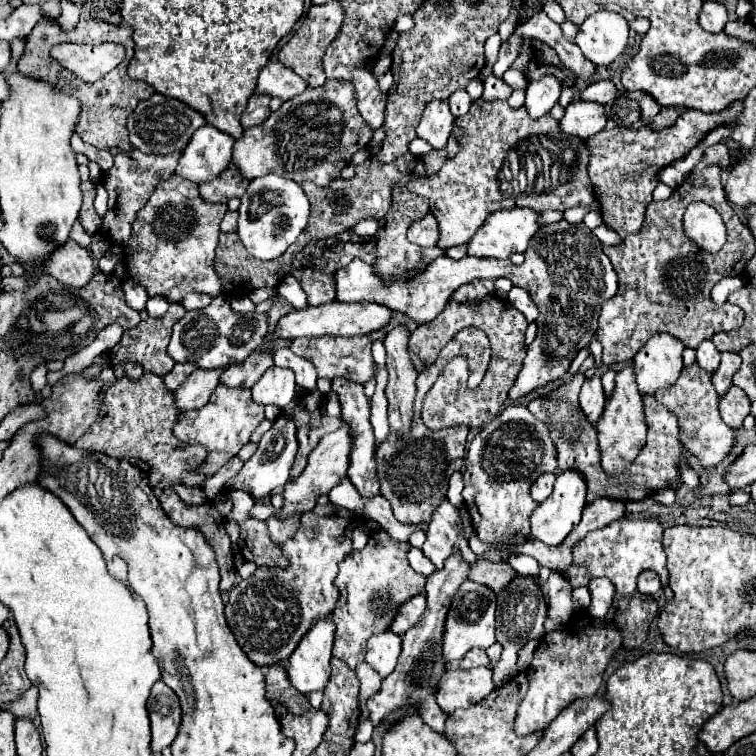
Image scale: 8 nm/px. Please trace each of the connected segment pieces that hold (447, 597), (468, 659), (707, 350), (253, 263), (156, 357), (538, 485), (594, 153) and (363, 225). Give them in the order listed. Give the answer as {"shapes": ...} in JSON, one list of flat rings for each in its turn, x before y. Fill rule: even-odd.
{"shapes":[[[454,553,446,559,444,569,434,571,428,581,426,581,426,601,428,607,416,627,404,633,402,637,402,653,398,659,396,669,382,681,382,689,368,699,368,711,370,711,370,721,374,727,382,723,384,717,398,709,412,707,414,713,418,715,418,703,426,699,428,695,438,693,438,681,446,673,446,661,442,661,442,637,446,629,446,613,450,609,450,601,454,593,458,591,458,585,462,585,470,575,470,563,464,561,462,553]],[[472,649,460,661,460,667,462,669,472,669,472,667,480,667,480,665,490,665,490,659,488,659,488,655,486,655,484,649]],[[706,339,706,341,702,341,702,345,698,345,696,361,698,361,698,365,702,365,702,369,706,369,710,373,716,371,716,367,720,365,720,351,716,349,712,339]],[[222,233,220,235,220,243,216,247,214,267,216,267,216,273,222,279,224,293,228,297,248,297,258,287,276,287,290,273,292,259,294,259,294,255,290,255,290,253,292,251,288,249,282,257,278,257,274,261,258,261,258,259,250,257,250,253,246,253,246,249,240,243,236,233]],[[170,303,170,309,168,309,168,313,162,317,162,323,160,323,162,329,150,329,150,327,152,327,150,321,140,321,138,327,130,329,130,331,126,333,126,337,120,339,120,343,116,345,116,349,110,351,110,361,112,361,112,367,114,367,116,375,118,375,118,379,124,377,124,365,126,365,126,361,136,361,136,363,140,363,140,365,144,367,144,371,154,373,154,375,166,375,166,373,170,373,170,369,172,369,176,363,174,363,174,359,168,357,166,345,170,343,170,329,172,329,172,325,174,325,184,313,186,313,186,309,184,309,182,303,178,303,178,305]],[[544,473,542,477,538,477,538,481,534,481,534,485,532,485,532,489,530,489,532,499,538,501,538,503,542,503,542,501,552,493,554,479,556,479,554,473]],[[734,101,730,109,724,109,722,113,702,113,688,109,678,117,678,121,664,131,652,131,650,127,626,127,618,129,608,125,604,133,596,133,588,139,590,147,590,181,596,191,596,199,602,207,602,219,604,223,614,229,620,237,628,237,632,233,638,233,644,221,644,213,648,203,652,201,652,191,658,185,658,171,684,155,700,143,714,127,724,123,726,119,732,121,742,113,742,101]],[[366,219,366,221,360,221,358,225,354,225,350,231,352,233,358,233,358,237,372,237,378,229,378,223,372,221,372,219]]]}

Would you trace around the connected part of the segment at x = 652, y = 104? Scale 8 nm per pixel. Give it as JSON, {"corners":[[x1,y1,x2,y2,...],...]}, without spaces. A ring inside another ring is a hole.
{"corners":[[632,91,630,95,632,95,632,99,640,105,640,111,642,111,642,115,644,115,644,117,654,117,654,115,660,111,658,103,656,103,656,101,654,101,648,93,642,93,642,91]]}

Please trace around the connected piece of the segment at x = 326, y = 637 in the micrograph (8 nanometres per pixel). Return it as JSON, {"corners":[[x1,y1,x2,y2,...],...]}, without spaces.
{"corners":[[330,619,316,621,312,629,302,637,296,651,290,655,286,669,292,685,310,695,324,691,330,679,330,657,334,645,334,623]]}

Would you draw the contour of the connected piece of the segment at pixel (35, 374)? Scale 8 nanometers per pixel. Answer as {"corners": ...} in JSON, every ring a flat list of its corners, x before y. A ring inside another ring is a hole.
{"corners":[[38,365,34,371,32,371,32,387,36,391,42,391,42,387,46,387,46,375,48,375,48,369,46,365]]}

